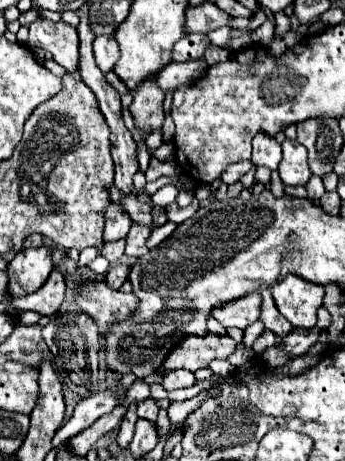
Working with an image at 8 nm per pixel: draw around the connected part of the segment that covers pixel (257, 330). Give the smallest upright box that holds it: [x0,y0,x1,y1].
[242,319,264,349]

